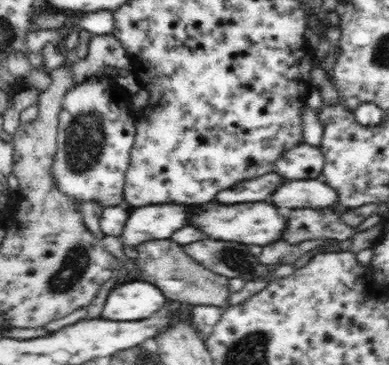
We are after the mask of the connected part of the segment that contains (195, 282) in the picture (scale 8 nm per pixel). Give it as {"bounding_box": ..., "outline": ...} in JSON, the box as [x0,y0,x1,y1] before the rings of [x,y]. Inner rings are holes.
{"bounding_box":[134,239,231,306],"outline":[[[172,239],[146,241],[136,248],[138,258],[134,261],[138,270],[137,278],[155,284],[168,302],[176,300],[176,304],[222,306],[231,295],[228,291],[228,278],[204,268],[183,251],[181,244]]]}

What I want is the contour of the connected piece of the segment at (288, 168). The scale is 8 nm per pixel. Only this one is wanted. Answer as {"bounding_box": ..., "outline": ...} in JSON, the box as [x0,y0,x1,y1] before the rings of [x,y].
{"bounding_box":[274,143,324,180],"outline":[[[307,143],[286,150],[274,164],[274,172],[288,180],[316,180],[322,176],[324,157],[319,147]]]}

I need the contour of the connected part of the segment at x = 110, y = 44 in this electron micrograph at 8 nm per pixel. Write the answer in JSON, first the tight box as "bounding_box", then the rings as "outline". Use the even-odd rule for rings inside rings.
{"bounding_box":[72,34,130,84],"outline":[[[94,34],[89,40],[88,54],[72,67],[72,83],[82,84],[91,77],[103,75],[106,68],[130,69],[123,44],[111,34]]]}

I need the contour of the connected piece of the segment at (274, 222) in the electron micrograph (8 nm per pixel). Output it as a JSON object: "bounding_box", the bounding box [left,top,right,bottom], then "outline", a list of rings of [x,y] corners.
{"bounding_box":[187,201,286,247],"outline":[[[214,201],[206,205],[190,205],[187,208],[190,211],[190,225],[200,227],[206,238],[214,240],[262,247],[282,239],[286,230],[285,212],[266,202],[220,205]]]}

